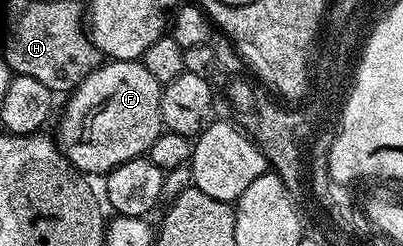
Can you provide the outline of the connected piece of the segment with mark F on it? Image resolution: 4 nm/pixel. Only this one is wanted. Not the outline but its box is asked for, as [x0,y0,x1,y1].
[58,60,164,174]

